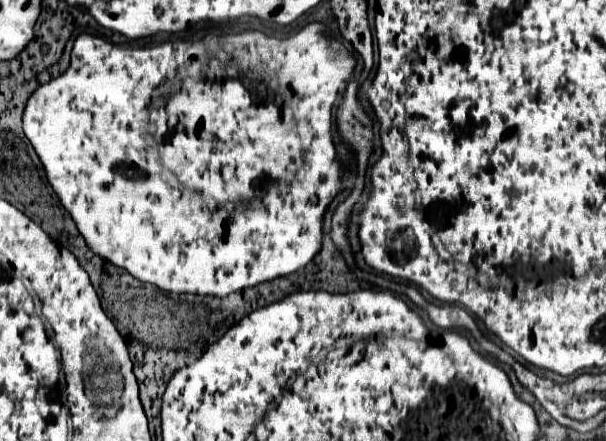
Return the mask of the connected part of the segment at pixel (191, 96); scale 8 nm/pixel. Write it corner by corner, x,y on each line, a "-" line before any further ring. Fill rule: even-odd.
310,22
297,34
284,39
268,36
258,30
225,35
225,50
220,50
220,42
210,42
208,46
204,46
202,42
184,44
179,41
184,40
178,40
178,43
167,41
155,46
133,47
112,44
111,41
92,34
80,34
74,40
70,68
62,76
38,86
38,90
34,90
34,94
28,98
22,114
22,130
44,166
48,184
54,188
60,204
72,216
78,232
94,254
118,268
124,268
136,280
144,284
154,284
164,292
224,298
232,292
298,272
320,252
324,212
348,182
348,174
342,162
338,160
332,142
332,106
342,84
348,84
356,66
356,58
338,40
326,36
324,24
320,22
-
216,46
220,50
222,60
214,56
-
296,48
298,52
302,50
302,62
298,62
300,58
294,56
-
253,85
257,86
256,99
248,89
248,86

